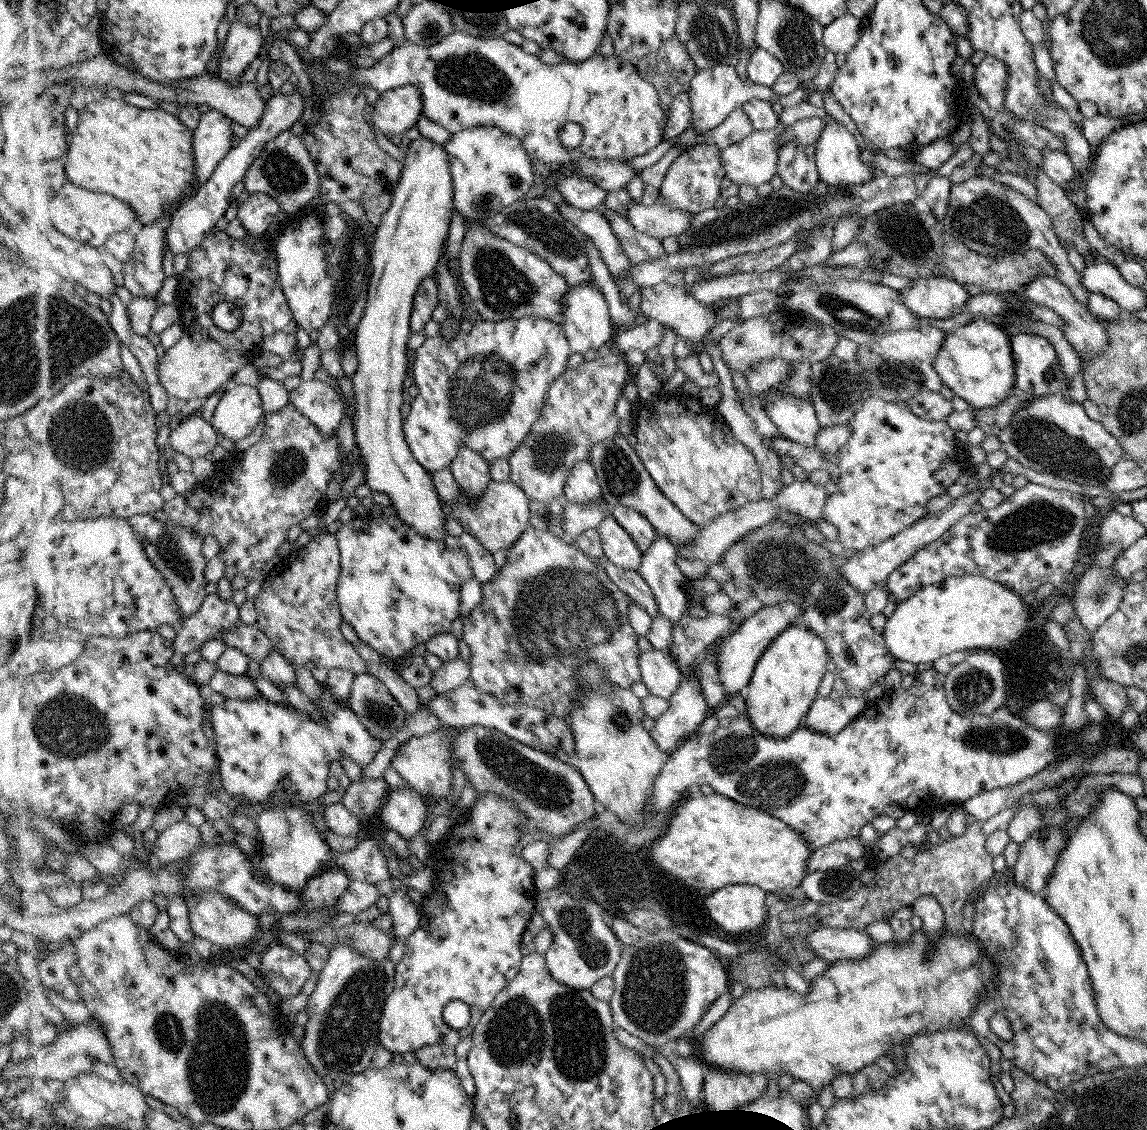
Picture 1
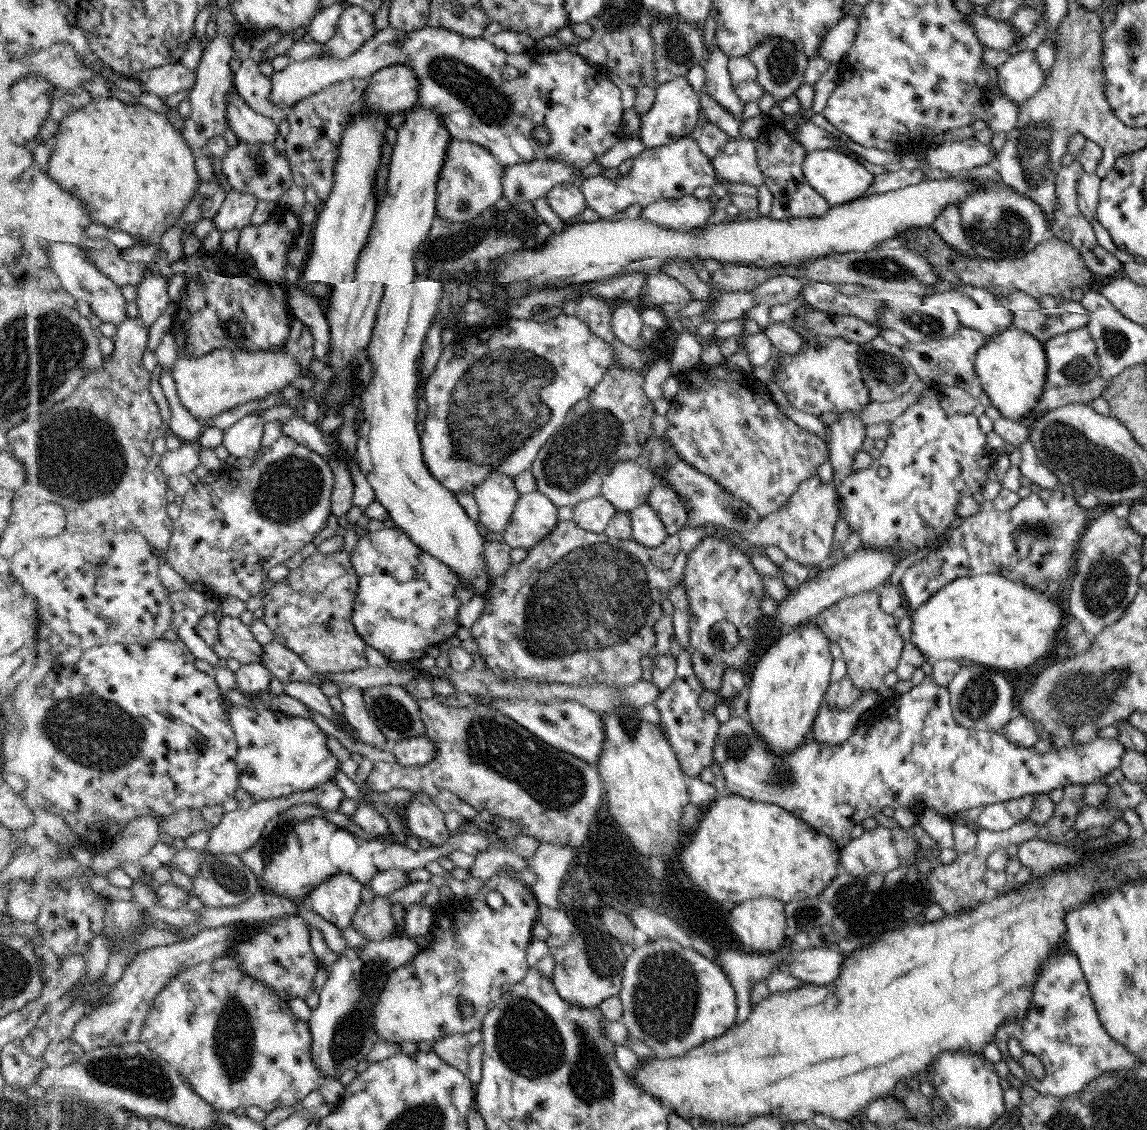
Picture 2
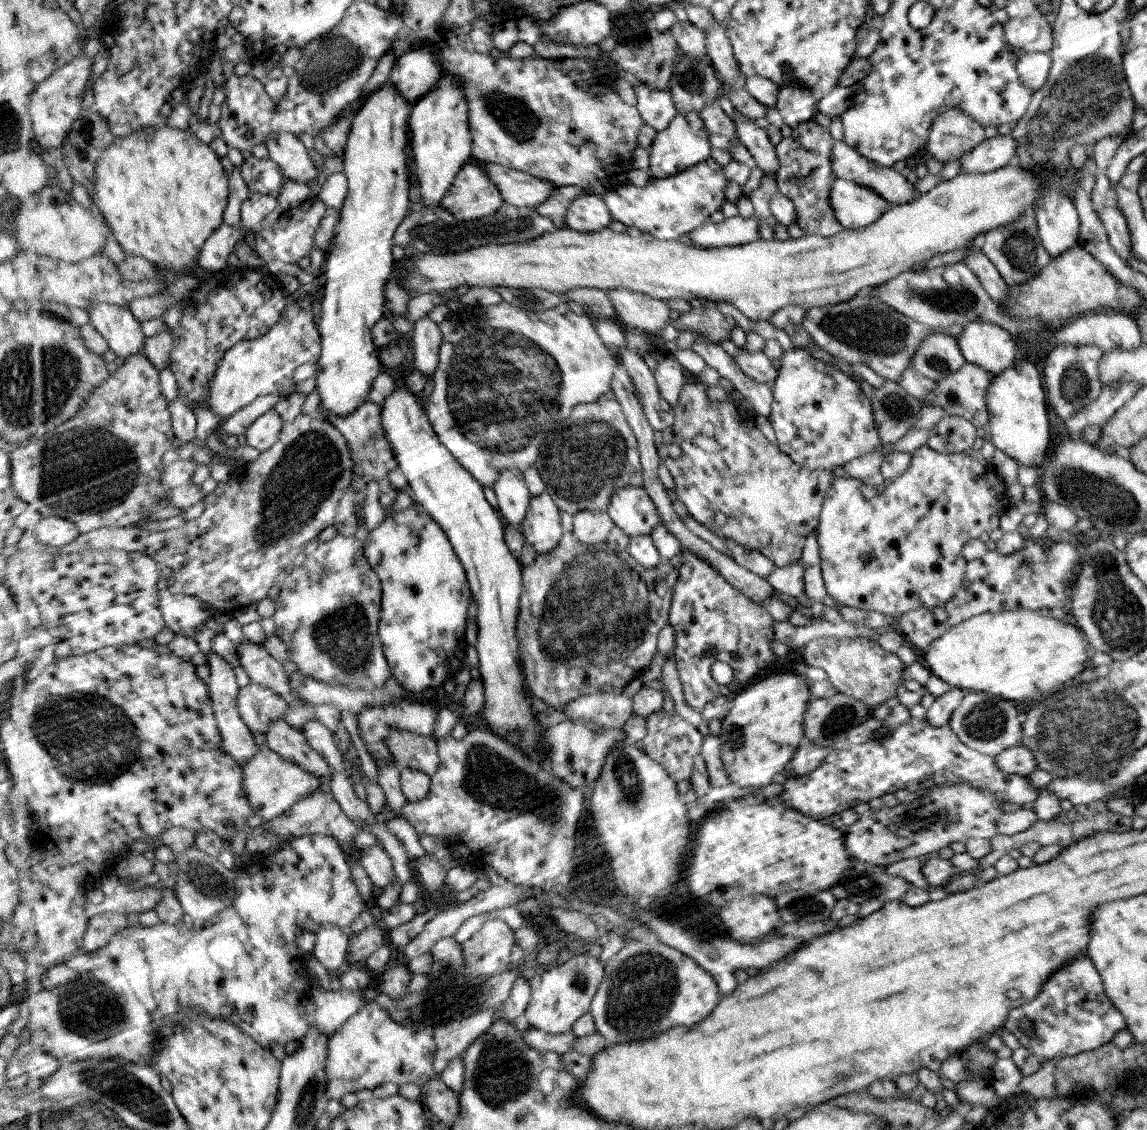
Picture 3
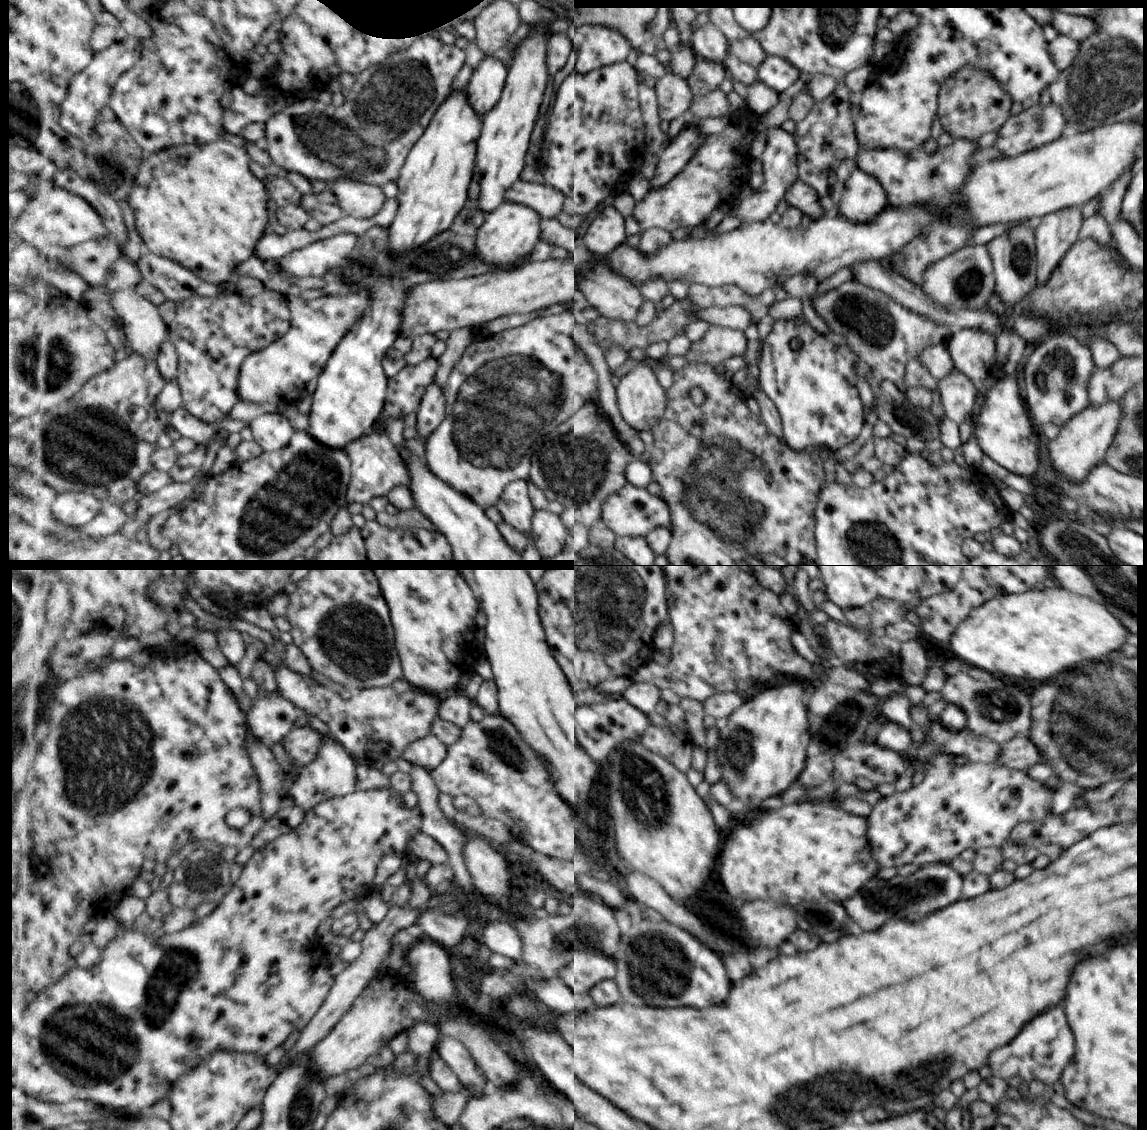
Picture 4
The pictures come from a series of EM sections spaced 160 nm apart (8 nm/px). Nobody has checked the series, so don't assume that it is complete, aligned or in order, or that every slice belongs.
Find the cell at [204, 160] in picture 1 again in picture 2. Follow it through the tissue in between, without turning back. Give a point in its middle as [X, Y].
[215, 83]

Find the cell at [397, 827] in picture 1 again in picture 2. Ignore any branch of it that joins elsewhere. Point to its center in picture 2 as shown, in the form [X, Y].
[424, 819]

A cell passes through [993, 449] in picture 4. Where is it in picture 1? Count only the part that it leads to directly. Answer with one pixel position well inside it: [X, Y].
[977, 363]

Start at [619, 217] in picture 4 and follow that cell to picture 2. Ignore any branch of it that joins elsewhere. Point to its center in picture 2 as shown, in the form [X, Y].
[569, 201]

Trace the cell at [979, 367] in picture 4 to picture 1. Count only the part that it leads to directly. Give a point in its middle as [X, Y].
[936, 297]

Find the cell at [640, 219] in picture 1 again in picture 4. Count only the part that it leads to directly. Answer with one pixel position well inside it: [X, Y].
[780, 155]

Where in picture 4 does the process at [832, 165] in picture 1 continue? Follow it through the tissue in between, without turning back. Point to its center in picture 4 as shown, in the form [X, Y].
[862, 199]

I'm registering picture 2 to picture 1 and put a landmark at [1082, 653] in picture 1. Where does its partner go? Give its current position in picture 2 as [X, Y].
[1077, 667]

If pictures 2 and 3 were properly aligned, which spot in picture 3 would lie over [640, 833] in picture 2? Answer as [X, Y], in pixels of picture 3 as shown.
[616, 841]

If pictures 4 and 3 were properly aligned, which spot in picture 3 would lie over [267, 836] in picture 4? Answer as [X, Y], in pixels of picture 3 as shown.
[258, 849]

